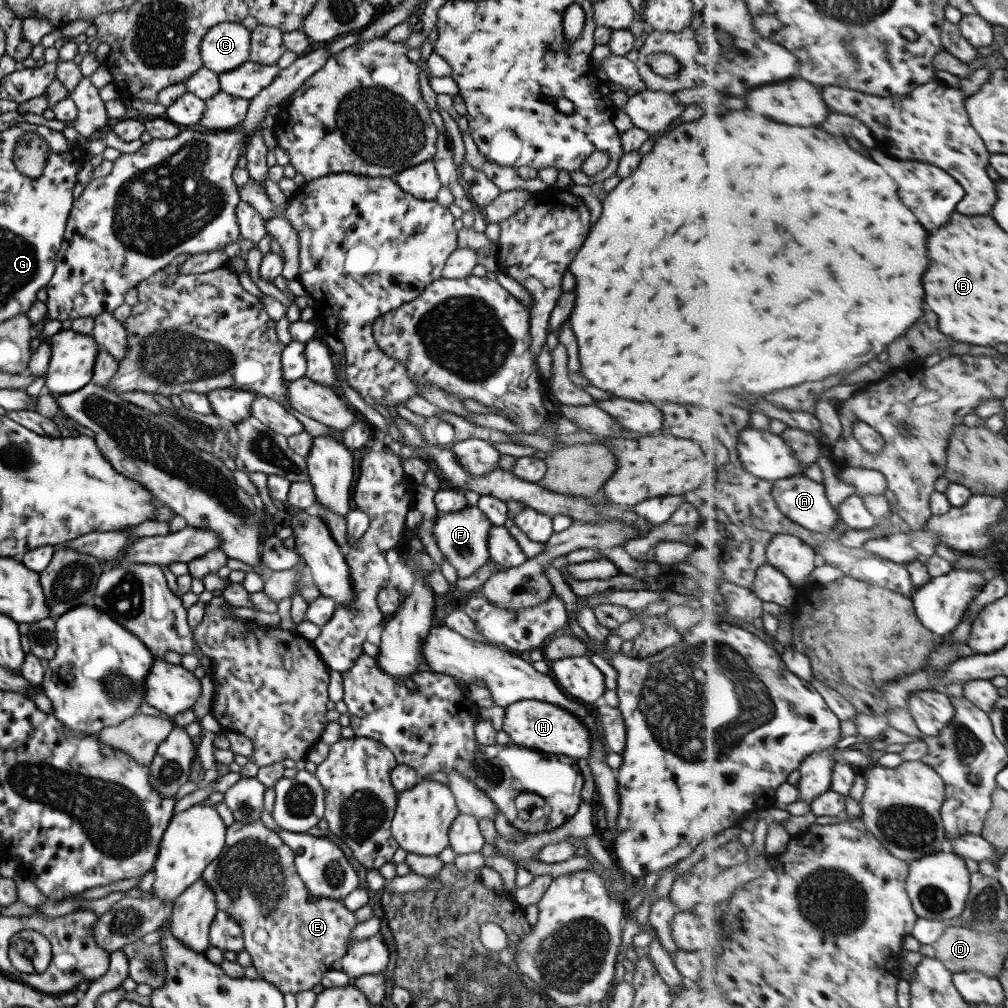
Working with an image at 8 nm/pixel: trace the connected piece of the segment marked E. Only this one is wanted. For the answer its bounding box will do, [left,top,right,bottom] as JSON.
[200,820,355,992]

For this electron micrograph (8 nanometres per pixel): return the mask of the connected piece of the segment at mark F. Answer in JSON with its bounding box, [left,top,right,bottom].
[431,506,491,579]

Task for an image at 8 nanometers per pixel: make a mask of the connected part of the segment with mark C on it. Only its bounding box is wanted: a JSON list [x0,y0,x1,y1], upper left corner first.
[199,22,250,73]

